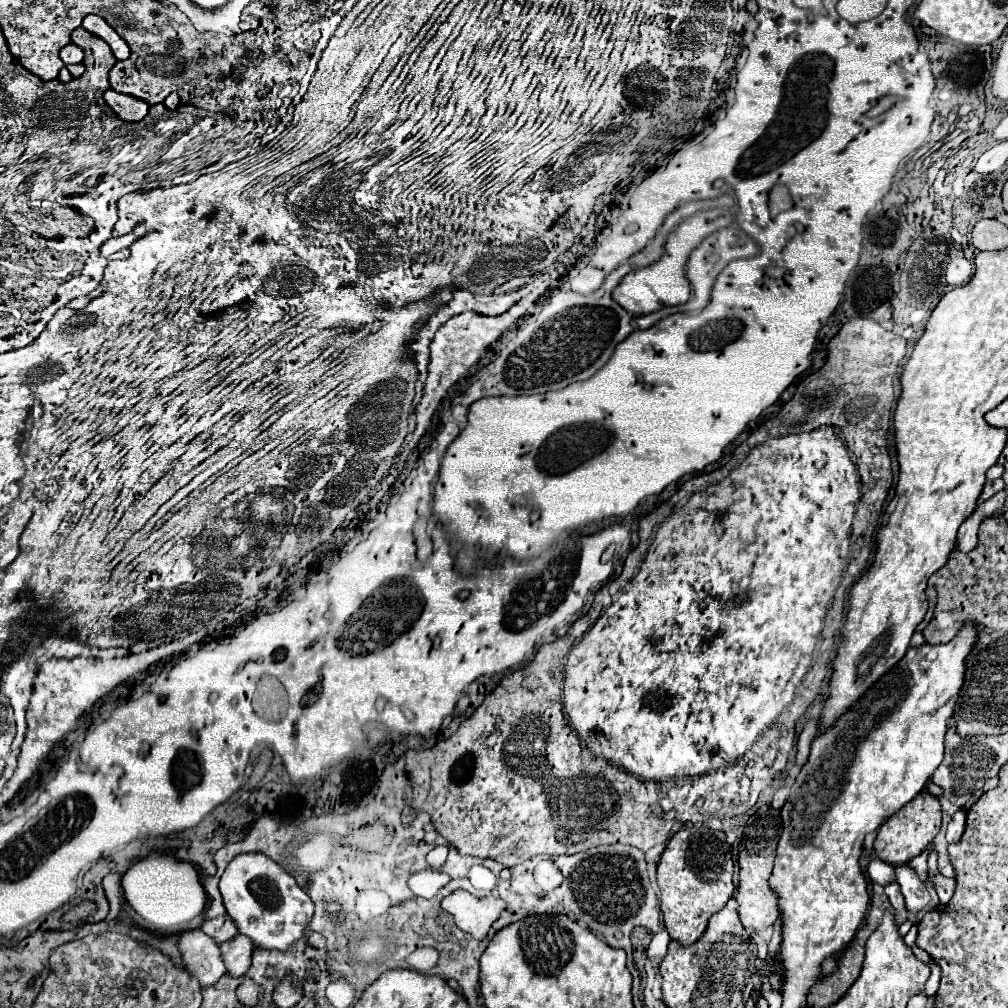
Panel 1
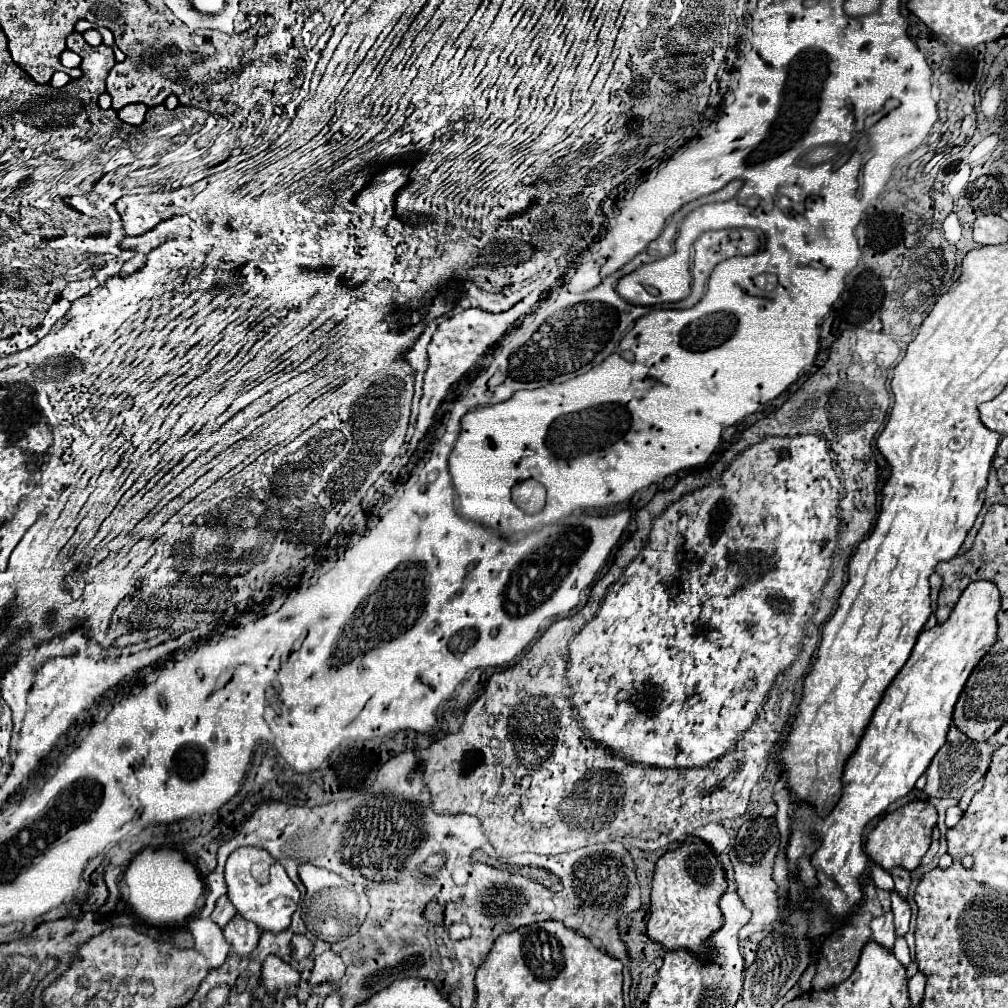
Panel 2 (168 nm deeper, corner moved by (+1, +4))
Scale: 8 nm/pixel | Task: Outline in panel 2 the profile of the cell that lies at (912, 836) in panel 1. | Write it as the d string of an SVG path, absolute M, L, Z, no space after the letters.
M911 801L903 807L899 807L893 813L887 813L877 827L869 833L867 843L865 843L865 853L869 855L869 859L877 865L881 865L883 869L891 871L893 867L901 865L909 871L917 869L921 863L921 857L927 853L929 845L931 845L931 831L937 825L937 809L927 803L927 801Z

